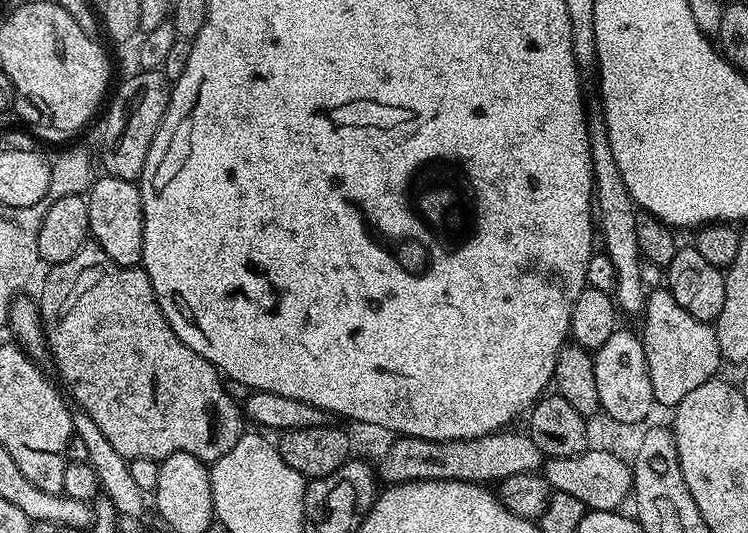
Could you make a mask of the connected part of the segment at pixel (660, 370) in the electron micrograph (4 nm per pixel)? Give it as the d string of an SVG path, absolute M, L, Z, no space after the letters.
M660 286L647 293L644 310L644 353L646 366L650 374L652 398L668 410L675 409L677 404L690 394L690 390L702 386L702 382L713 379L722 365L720 347L716 337L716 329L712 324L703 324L698 318L690 318L678 302L674 302L667 287Z

